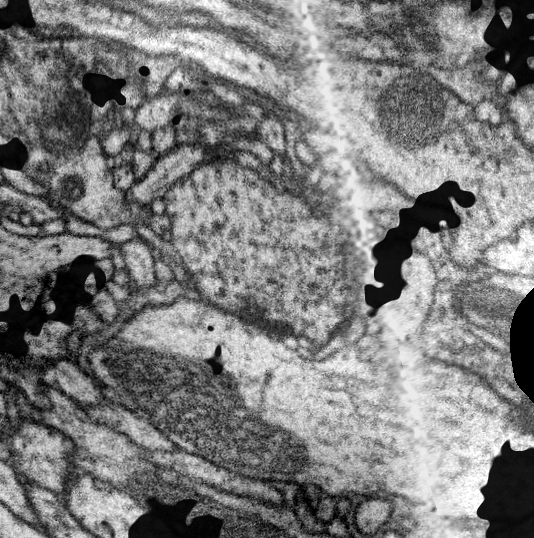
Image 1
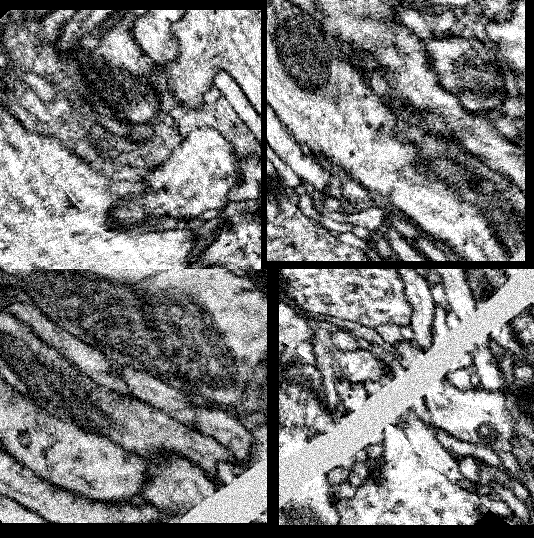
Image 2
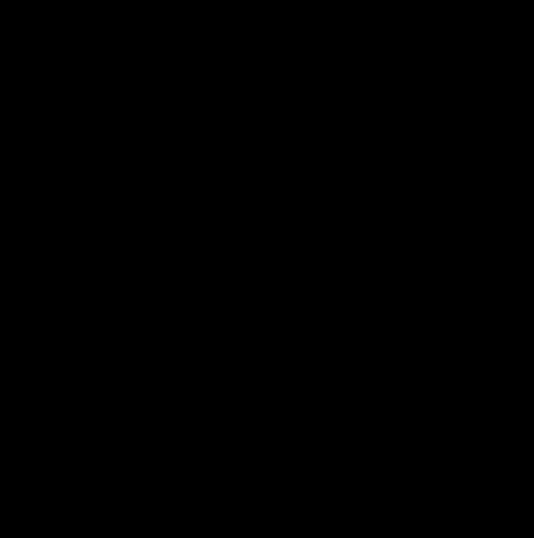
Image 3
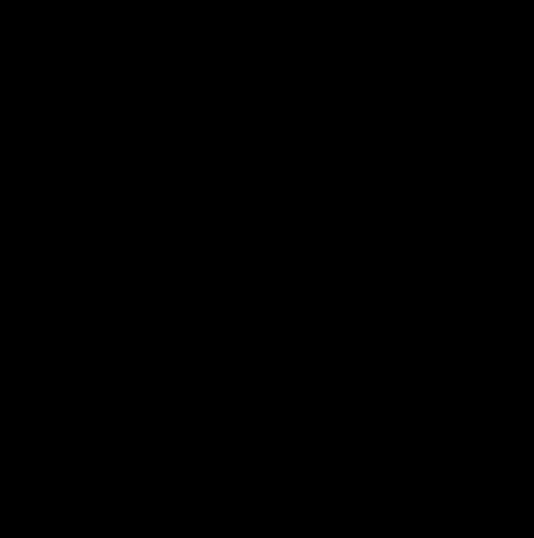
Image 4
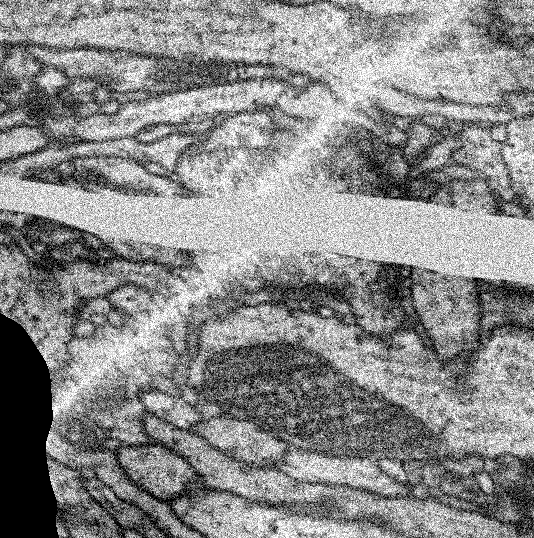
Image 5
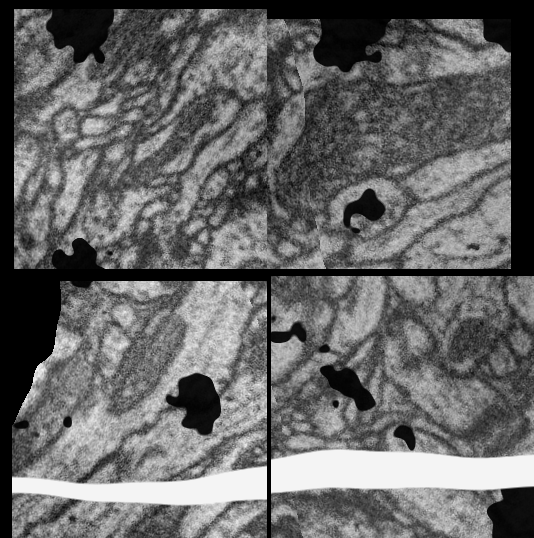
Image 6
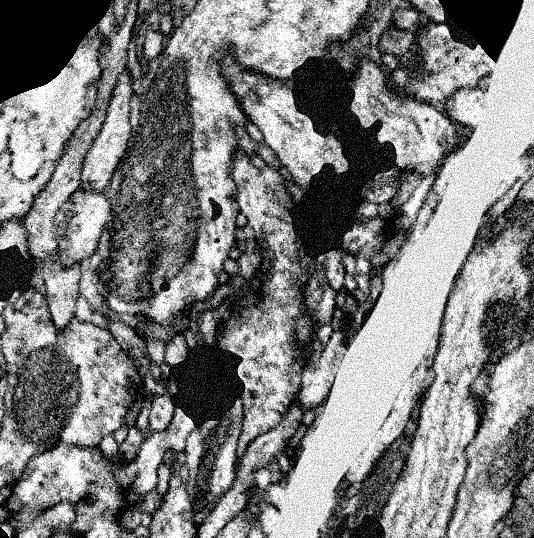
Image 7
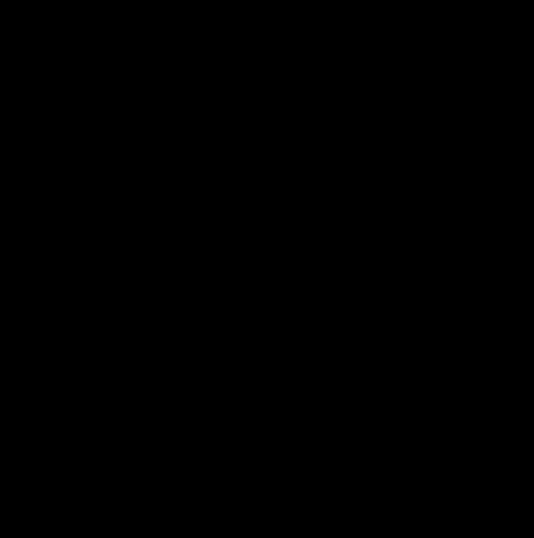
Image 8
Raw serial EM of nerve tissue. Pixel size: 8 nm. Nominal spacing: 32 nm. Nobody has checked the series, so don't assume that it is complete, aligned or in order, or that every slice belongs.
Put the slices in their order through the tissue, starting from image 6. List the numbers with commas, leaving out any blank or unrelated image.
6, 7, 5, 2, 1

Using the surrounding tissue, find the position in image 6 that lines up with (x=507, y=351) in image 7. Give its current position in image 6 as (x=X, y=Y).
(x=238, y=357)

